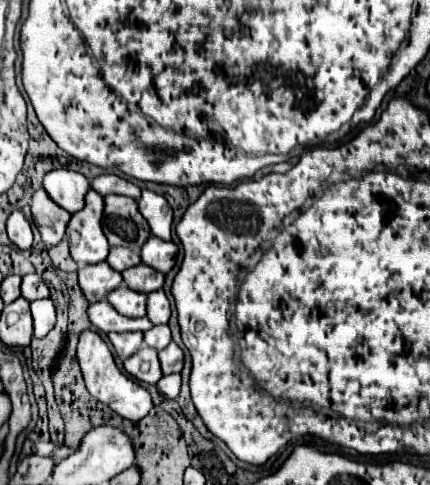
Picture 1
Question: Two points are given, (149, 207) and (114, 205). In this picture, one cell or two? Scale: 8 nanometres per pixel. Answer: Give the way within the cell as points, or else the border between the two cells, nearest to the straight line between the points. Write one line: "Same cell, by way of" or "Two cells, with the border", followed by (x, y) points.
Two cells, with the border (137, 201), (139, 212), (145, 217), (145, 220), (149, 223), (149, 228), (152, 235)

